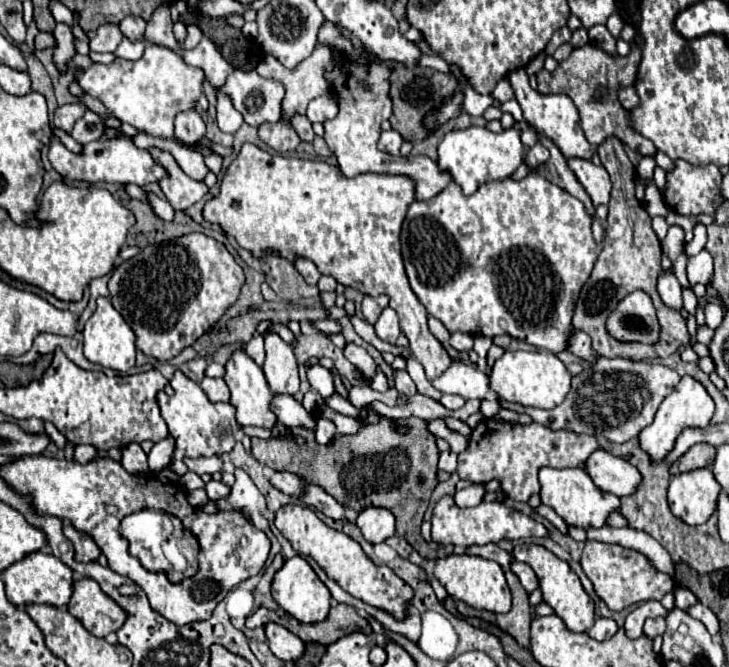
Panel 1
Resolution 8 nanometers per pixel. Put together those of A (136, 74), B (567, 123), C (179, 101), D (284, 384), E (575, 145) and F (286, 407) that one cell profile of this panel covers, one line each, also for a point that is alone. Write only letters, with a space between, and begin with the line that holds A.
A C
B E
D
F

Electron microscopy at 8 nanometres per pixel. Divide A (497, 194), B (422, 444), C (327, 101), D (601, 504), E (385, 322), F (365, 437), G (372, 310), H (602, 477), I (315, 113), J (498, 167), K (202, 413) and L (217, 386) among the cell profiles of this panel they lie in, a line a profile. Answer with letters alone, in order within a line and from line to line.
A
B F
C I
D
E
G
H
J
K
L

